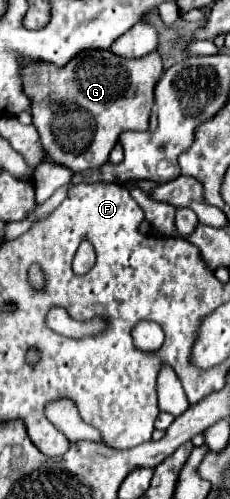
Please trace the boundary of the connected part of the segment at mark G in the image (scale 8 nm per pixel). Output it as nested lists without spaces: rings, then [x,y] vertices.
[[[95,52],[93,54],[79,54],[63,68],[57,66],[29,66],[25,70],[25,92],[33,98],[33,126],[39,132],[41,146],[45,150],[45,162],[65,166],[73,172],[91,168],[89,162],[95,166],[103,166],[109,158],[109,152],[117,144],[117,138],[125,130],[147,130],[149,128],[149,114],[153,106],[153,90],[157,80],[161,78],[163,64],[157,52],[151,52],[137,60],[117,58],[113,52]]]

